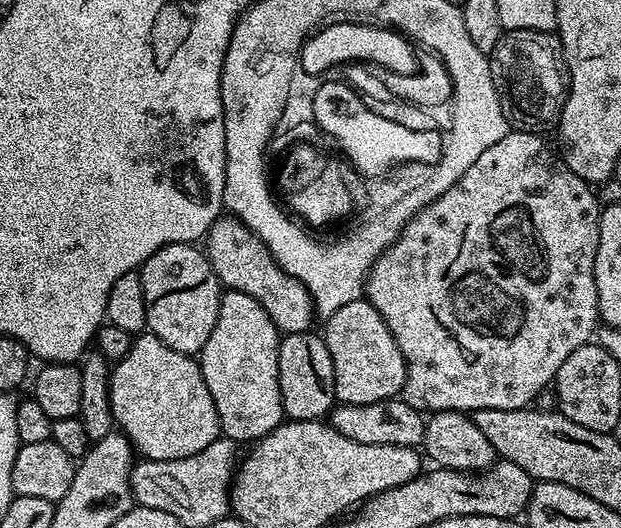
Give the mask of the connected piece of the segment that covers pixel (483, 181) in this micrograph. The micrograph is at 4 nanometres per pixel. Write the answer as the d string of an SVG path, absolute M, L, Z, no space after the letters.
M512 129L504 137L500 137L500 141L496 141L496 145L492 145L492 149L484 149L484 153L473 156L471 158L466 172L450 189L437 199L427 203L420 211L418 211L407 225L399 233L399 237L386 252L377 259L373 267L370 268L370 274L366 277L366 286L364 288L365 298L369 299L371 305L380 313L380 317L384 317L384 321L388 325L388 329L392 333L392 337L396 337L396 345L400 345L400 353L406 362L406 380L402 386L400 398L408 405L421 408L423 406L422 399L486 399L482 401L510 401L506 399L534 399L542 390L549 388L554 382L556 373L560 369L560 365L564 365L564 361L573 353L574 350L580 349L580 345L591 342L595 338L596 328L599 326L598 317L598 298L596 297L596 277L594 276L594 262L596 261L596 249L600 241L600 202L594 196L595 188L591 184L584 182L580 177L576 177L576 173L572 173L566 168L565 163L557 154L554 155L546 148L546 143L541 139L541 134L535 133L530 129Z

